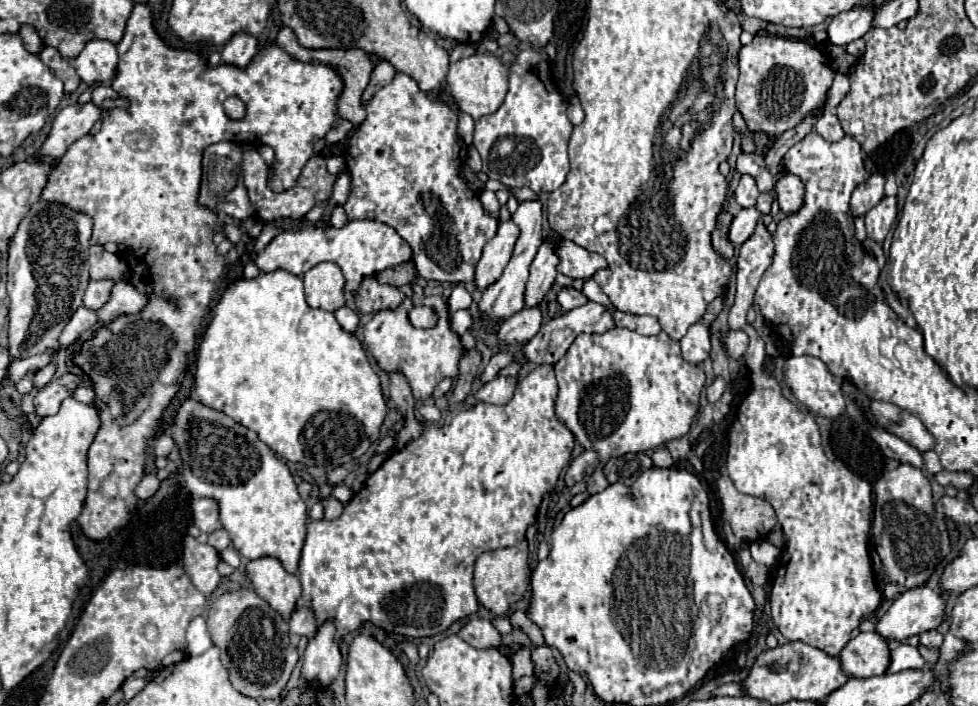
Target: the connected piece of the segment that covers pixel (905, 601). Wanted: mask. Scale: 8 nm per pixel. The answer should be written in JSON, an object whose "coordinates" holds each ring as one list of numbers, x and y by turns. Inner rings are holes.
{"coordinates":[[928,586,906,590,878,620,876,632,886,640,906,640,926,630,936,630,946,620,946,600]]}

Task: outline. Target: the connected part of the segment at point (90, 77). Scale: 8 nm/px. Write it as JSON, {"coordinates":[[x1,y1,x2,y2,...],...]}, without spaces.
{"coordinates":[[94,38,86,44,86,48,80,52,80,56,74,58,72,64,74,64,78,76,86,84,106,82,106,80,114,78,114,72,116,72,116,64,118,64,116,46,108,40]]}

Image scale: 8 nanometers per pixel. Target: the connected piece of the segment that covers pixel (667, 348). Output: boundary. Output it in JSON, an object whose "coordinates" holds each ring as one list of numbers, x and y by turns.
{"coordinates":[[614,328,604,334,580,334,554,368,560,388,556,400,558,418,584,448,596,450,602,462,628,452,656,450,670,440,684,438,698,414,700,394,706,386,704,370,698,364,682,360,680,344,666,332,642,336,628,328]]}

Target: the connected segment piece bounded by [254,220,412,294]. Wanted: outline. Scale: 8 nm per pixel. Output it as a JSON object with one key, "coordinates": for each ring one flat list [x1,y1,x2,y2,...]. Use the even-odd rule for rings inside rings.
{"coordinates":[[350,220,344,228,306,226,296,232,282,232,276,238,272,238,272,242,266,248,258,250,254,264,258,266,260,272,286,270,290,274,302,276,318,262,334,262,340,266,346,278,346,290,354,294,364,276,378,274,386,268,408,262,410,258,412,258,410,246,398,236,398,232,392,226,376,220]]}

